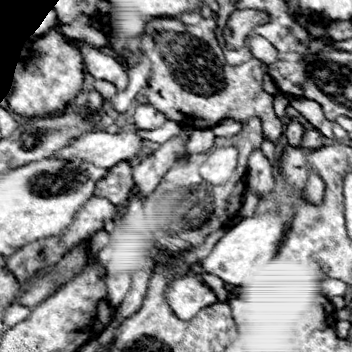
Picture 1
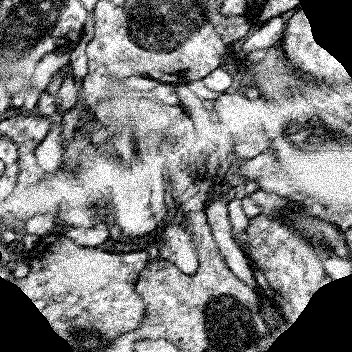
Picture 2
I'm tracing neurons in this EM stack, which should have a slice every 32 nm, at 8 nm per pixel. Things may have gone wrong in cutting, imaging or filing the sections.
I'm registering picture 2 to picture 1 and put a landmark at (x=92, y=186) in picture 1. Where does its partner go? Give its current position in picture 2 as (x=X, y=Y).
(x=282, y=144)

